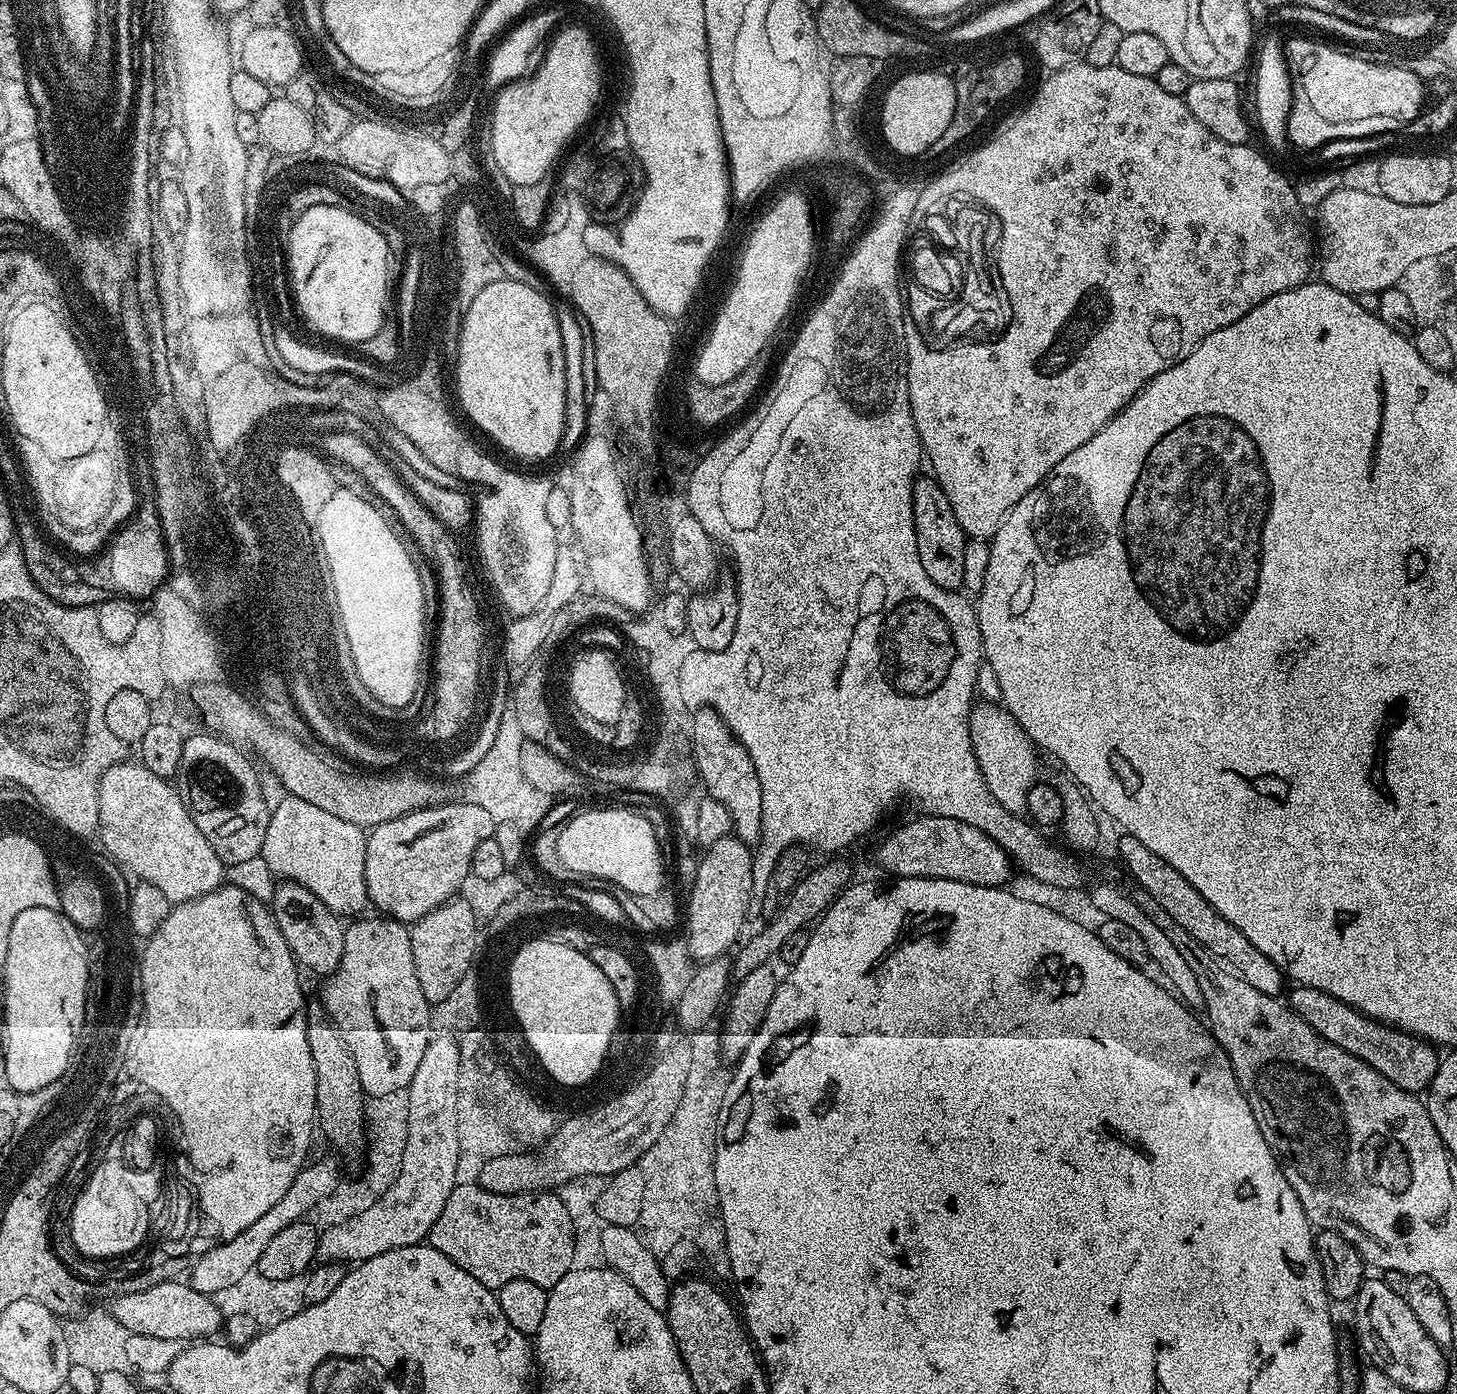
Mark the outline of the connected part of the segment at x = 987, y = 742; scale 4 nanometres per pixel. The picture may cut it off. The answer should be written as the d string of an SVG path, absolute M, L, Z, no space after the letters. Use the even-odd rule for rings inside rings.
M977 703L968 713L972 753L976 755L982 774L988 772L987 780L992 780L992 784L1016 784L1016 780L1037 783L1037 749L1022 730L1020 723L1008 713L1007 707L996 704ZM1008 768L1012 768L1012 780L1008 780Z

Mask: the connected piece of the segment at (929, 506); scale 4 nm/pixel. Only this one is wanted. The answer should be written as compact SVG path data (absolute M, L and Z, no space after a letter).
M920 474L912 481L912 521L918 542L918 558L922 562L922 570L930 574L930 582L934 582L934 586L942 586L942 590L947 592L960 592L963 589L962 566L968 540L962 526L958 526L958 518L954 518L954 510L950 510L950 498L946 498L942 486L931 475Z

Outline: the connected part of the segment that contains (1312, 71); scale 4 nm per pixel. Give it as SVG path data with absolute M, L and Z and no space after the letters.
M1288 40L1286 44L1288 67L1295 74L1303 74L1304 88L1308 88L1308 96L1312 96L1312 104L1324 112L1328 120L1356 120L1356 116L1372 116L1380 112L1389 112L1391 116L1400 116L1405 122L1414 119L1425 107L1425 81L1406 68L1372 68L1373 64L1365 61L1363 55L1349 54L1347 51L1323 48L1312 40Z

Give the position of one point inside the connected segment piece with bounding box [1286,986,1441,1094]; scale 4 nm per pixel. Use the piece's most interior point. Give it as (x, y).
(1411, 1063)

